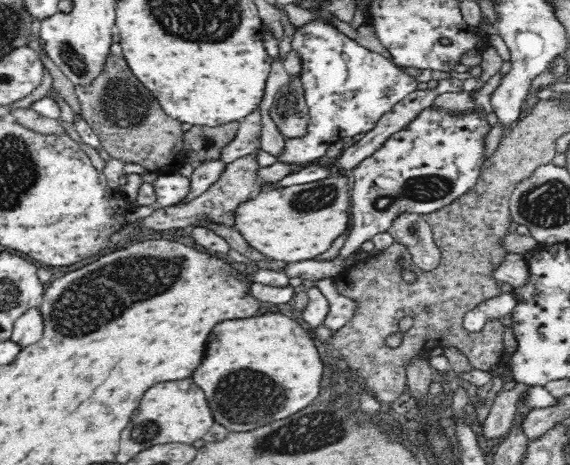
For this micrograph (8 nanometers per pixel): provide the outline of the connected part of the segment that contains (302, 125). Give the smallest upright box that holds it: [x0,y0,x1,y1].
[270,73,309,138]

